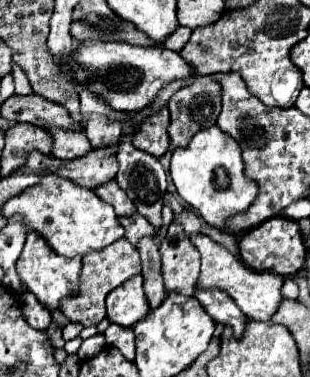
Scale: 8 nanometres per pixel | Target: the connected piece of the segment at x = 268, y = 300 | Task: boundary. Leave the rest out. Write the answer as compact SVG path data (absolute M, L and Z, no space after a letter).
M191 234L189 238L201 254L201 274L199 274L195 288L219 288L227 292L235 300L235 304L243 310L243 314L251 320L269 320L275 314L277 306L283 300L281 284L285 278L277 274L269 274L269 272L251 270L241 260L237 260L225 246L213 242L205 234Z

